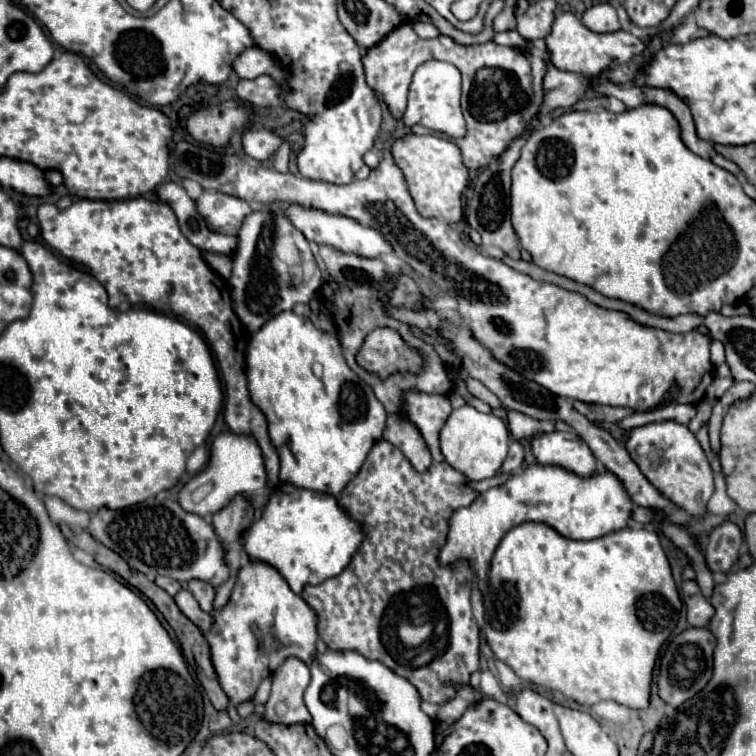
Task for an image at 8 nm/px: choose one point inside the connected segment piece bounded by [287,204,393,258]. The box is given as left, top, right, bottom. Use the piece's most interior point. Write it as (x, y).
(343, 233)

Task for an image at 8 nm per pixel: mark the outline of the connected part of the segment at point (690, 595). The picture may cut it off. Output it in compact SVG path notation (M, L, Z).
M683 582L681 592L683 592L683 602L687 606L687 622L691 626L707 626L715 610L709 604L709 600L701 596L697 582Z

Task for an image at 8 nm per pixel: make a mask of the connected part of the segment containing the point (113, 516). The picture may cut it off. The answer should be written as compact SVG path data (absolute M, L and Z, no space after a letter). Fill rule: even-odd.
M147 498L123 510L101 508L91 516L87 532L103 546L117 552L133 570L149 576L169 576L179 582L197 578L211 586L219 586L229 576L229 568L223 560L223 546L211 524L197 514L185 512L175 500L157 502L157 498Z

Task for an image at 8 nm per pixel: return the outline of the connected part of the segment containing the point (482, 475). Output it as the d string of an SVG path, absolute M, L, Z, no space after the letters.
M467 404L461 408L455 408L439 432L439 446L445 460L473 482L485 480L497 474L499 466L507 458L509 442L511 442L509 430L501 418L497 418L495 414L483 414Z

